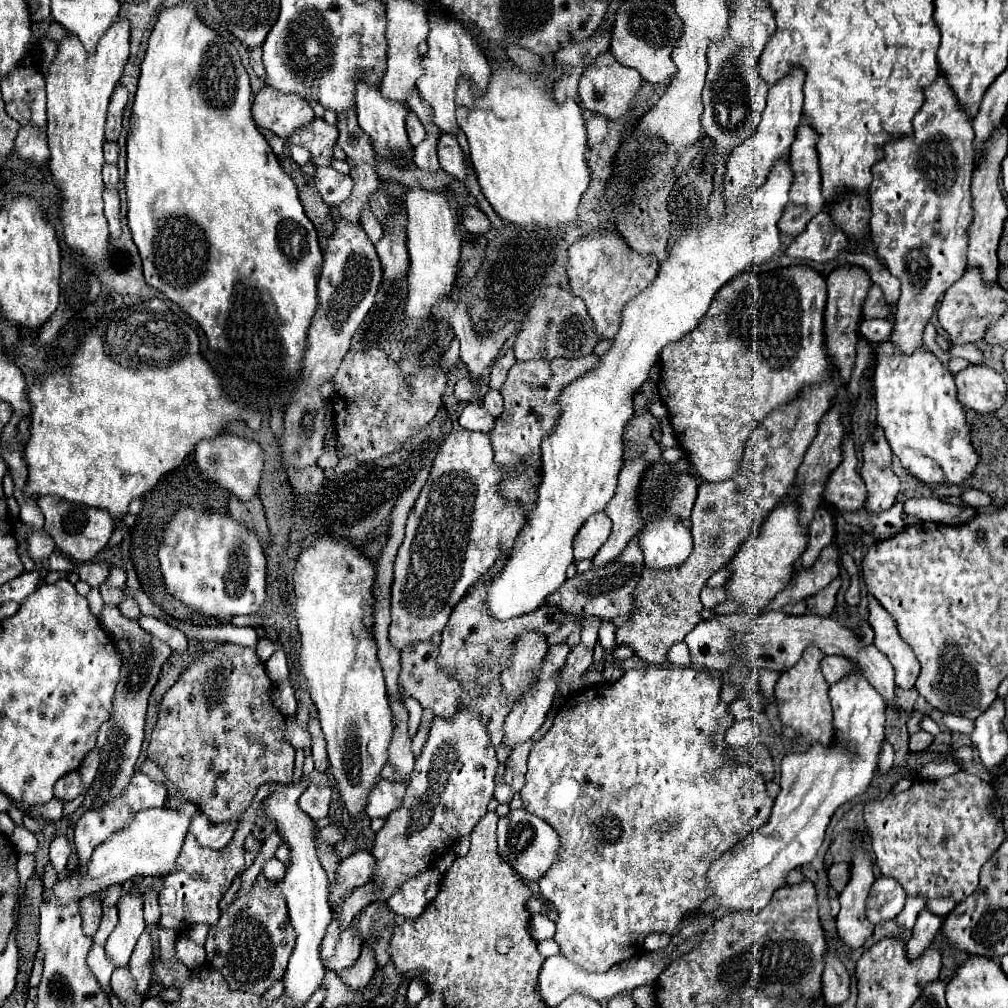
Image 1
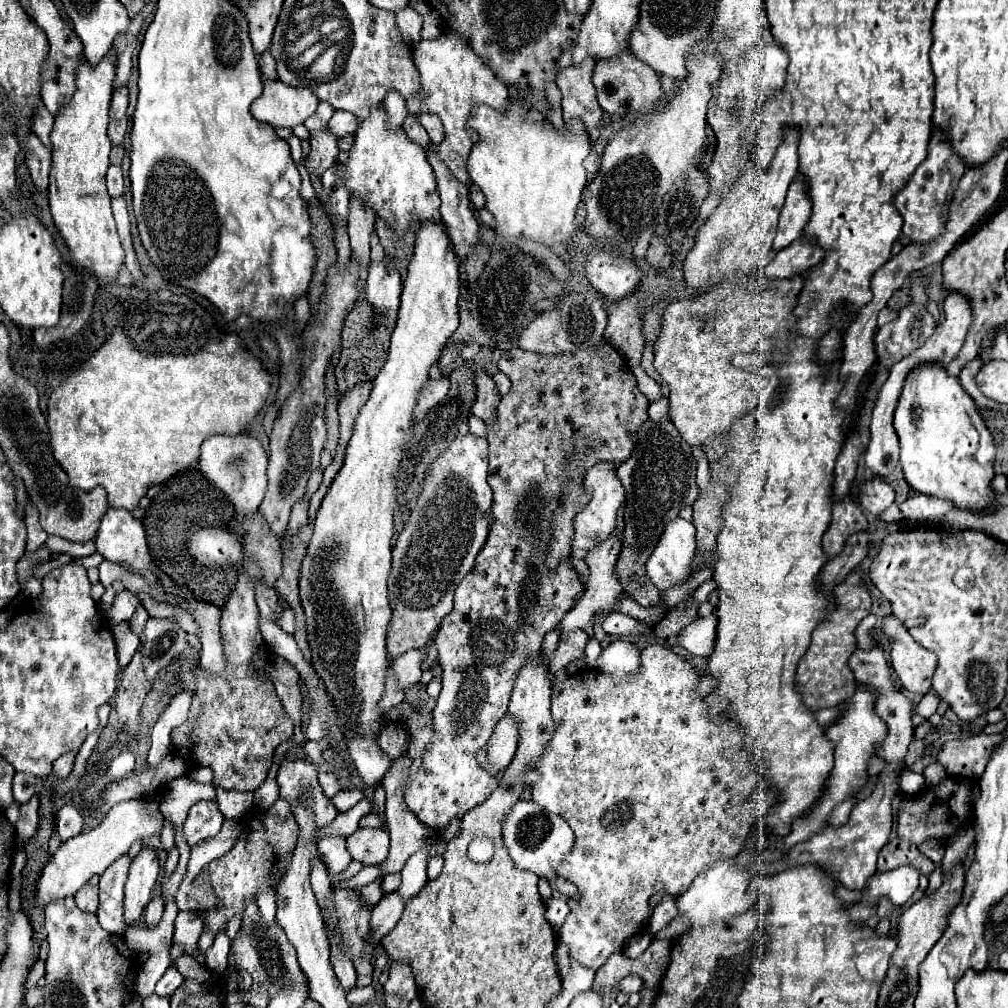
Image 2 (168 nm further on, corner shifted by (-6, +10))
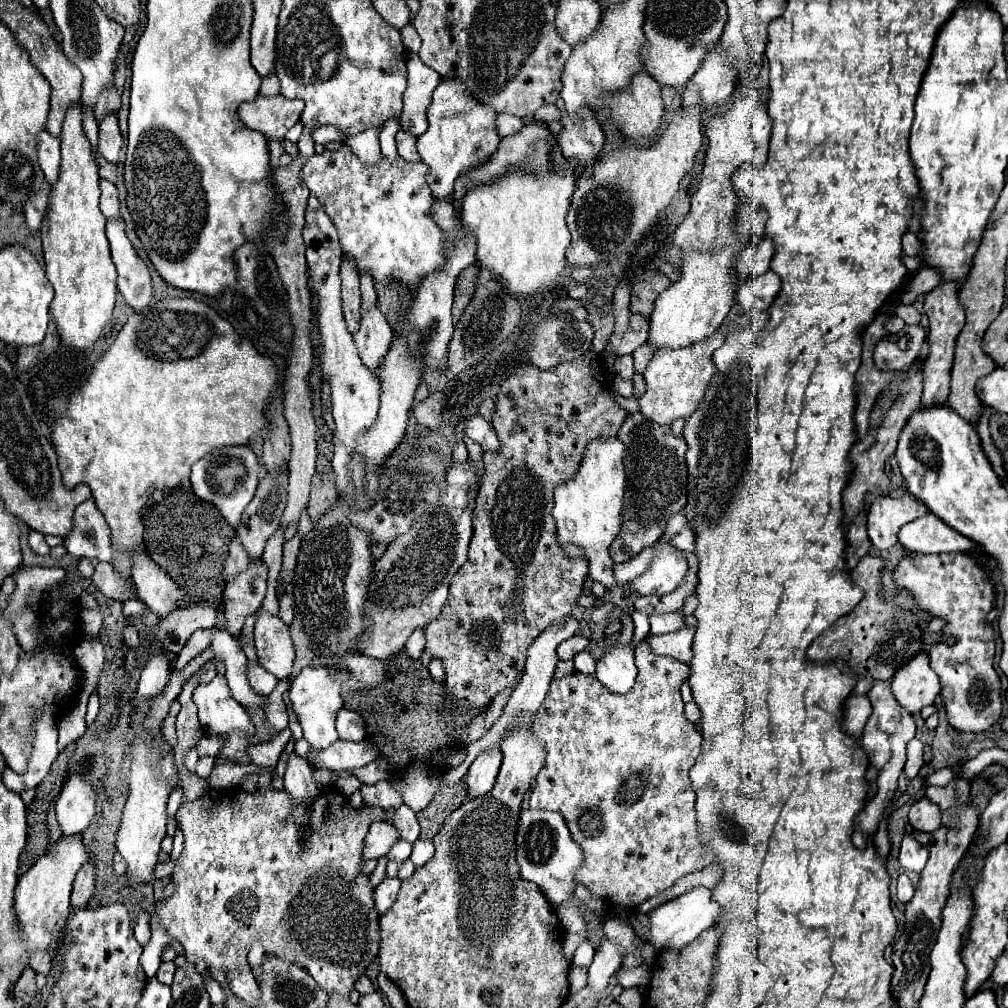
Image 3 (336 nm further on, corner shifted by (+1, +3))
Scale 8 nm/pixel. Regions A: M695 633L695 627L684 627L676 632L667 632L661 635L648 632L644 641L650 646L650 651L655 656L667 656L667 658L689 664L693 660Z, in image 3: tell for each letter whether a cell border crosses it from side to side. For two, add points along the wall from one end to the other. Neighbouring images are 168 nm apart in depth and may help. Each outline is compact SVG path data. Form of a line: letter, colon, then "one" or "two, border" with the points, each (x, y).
A: one

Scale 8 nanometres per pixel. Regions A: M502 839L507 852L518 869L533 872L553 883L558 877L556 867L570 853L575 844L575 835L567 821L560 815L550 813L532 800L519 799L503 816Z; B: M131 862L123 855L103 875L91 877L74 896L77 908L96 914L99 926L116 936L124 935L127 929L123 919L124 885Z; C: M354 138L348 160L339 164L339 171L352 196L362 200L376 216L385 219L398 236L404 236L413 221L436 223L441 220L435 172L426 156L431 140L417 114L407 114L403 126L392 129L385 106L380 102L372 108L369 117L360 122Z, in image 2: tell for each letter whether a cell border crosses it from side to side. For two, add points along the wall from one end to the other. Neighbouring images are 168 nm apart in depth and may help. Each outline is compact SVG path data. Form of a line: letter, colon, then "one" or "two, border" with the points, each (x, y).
A: one
B: two, border (100, 876), (97, 884), (99, 901), (96, 913)
C: two, border (402, 126), (402, 129), (411, 140), (425, 148)

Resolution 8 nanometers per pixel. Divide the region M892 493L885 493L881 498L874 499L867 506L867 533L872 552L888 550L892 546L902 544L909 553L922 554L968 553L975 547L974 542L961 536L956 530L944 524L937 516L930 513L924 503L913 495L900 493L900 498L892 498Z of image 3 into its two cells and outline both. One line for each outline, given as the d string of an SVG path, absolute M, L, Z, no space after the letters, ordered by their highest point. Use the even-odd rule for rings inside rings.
M885 493L867 506L867 533L874 553L898 544L903 525L930 513L929 508L913 495L900 493L900 498L892 498L888 496L891 494Z
M932 513L903 525L899 542L908 554L968 553L975 547L974 542L966 536L961 536Z

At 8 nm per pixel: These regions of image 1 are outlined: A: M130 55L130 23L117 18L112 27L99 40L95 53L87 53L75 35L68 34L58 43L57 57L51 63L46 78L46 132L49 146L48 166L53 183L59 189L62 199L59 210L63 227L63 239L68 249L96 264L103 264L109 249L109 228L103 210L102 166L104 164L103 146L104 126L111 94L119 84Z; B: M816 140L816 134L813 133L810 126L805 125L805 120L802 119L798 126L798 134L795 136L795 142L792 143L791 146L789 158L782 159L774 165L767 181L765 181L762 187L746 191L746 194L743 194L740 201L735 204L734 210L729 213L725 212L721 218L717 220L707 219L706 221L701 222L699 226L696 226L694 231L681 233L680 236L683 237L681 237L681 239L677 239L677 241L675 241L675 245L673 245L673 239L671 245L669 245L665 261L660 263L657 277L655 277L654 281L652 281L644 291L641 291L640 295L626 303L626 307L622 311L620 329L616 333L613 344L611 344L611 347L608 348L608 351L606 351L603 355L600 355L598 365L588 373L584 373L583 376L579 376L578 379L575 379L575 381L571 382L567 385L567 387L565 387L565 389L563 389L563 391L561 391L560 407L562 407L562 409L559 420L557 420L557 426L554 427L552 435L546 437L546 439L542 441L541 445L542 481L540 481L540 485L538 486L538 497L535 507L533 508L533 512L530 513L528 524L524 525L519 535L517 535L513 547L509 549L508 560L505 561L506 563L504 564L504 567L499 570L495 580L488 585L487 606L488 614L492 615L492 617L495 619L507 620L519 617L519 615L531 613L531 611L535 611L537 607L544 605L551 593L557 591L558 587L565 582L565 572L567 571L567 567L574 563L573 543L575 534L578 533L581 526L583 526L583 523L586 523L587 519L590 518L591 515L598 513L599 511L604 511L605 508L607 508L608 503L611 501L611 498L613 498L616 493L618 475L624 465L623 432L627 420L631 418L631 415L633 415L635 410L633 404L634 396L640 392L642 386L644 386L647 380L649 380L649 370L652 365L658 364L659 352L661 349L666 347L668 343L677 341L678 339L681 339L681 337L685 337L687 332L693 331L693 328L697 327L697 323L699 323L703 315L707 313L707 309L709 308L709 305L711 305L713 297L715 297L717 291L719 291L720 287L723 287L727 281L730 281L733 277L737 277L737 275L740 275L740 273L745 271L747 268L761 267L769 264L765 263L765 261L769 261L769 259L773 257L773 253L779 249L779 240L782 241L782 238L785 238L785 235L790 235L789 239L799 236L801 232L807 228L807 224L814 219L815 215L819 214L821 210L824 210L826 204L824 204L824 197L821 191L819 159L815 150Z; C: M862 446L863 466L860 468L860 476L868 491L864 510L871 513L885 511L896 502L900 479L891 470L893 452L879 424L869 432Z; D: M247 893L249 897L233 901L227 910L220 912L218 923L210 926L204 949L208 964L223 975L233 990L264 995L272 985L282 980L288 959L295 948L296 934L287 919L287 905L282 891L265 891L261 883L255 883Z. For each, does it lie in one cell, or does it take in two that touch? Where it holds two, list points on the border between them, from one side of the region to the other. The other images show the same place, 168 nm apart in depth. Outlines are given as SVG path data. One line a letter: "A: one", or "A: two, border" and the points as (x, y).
A: one
B: two, border (789, 158), (791, 182), (788, 190), (788, 199), (776, 223), (778, 232), (782, 237)
C: one
D: one

